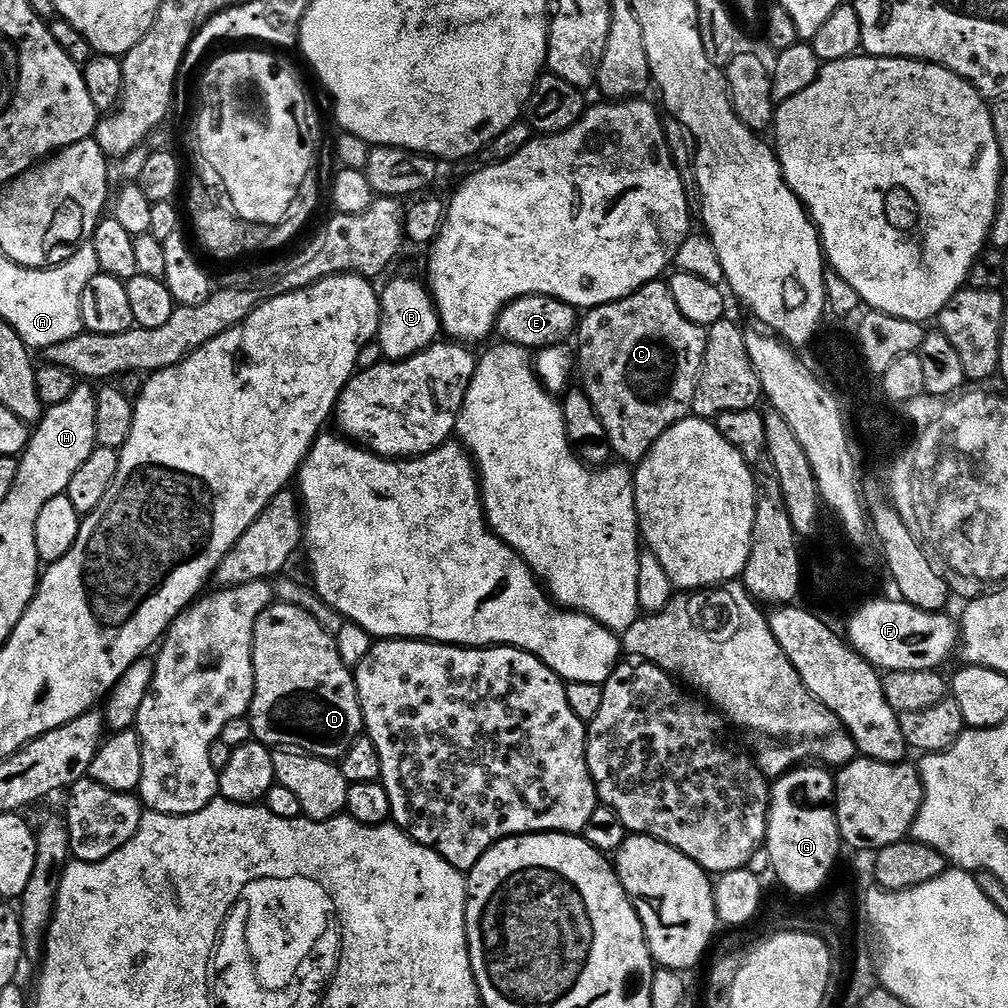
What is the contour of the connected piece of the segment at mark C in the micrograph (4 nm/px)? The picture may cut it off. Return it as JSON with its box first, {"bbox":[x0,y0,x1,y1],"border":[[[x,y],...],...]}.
{"bbox":[578,279,708,466],"border":[[[663,279],[651,280],[646,286],[642,286],[634,294],[630,294],[626,298],[616,300],[613,304],[603,304],[597,308],[589,308],[583,313],[582,319],[578,324],[578,341],[580,340],[580,356],[578,352],[578,376],[584,379],[582,391],[588,395],[589,401],[592,403],[597,418],[605,428],[608,436],[611,451],[621,456],[629,465],[635,466],[644,459],[644,455],[654,446],[654,442],[658,442],[658,438],[662,438],[662,434],[670,426],[674,426],[678,421],[685,419],[689,415],[690,405],[696,388],[700,385],[700,372],[704,369],[704,355],[706,354],[706,346],[708,345],[708,333],[705,329],[699,328],[694,322],[690,322],[678,310],[678,304],[674,302],[674,296],[670,294],[667,283]]]}

